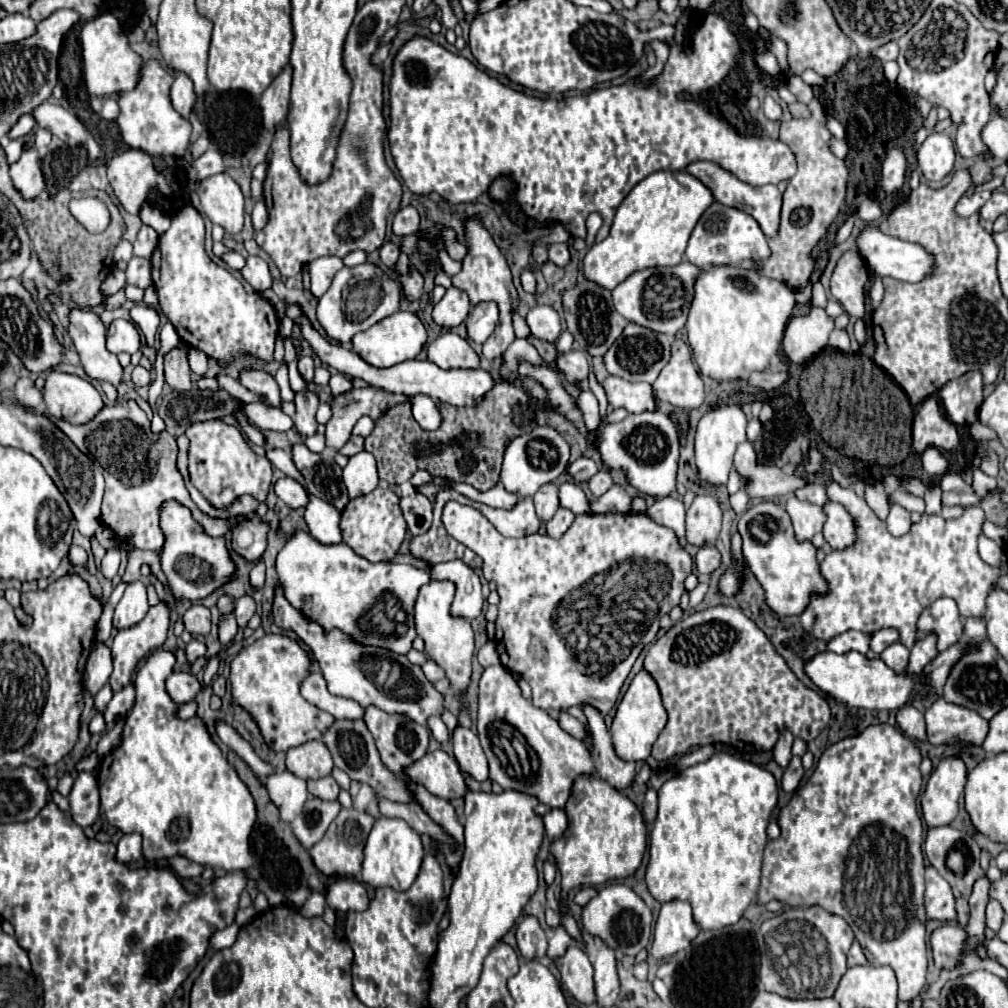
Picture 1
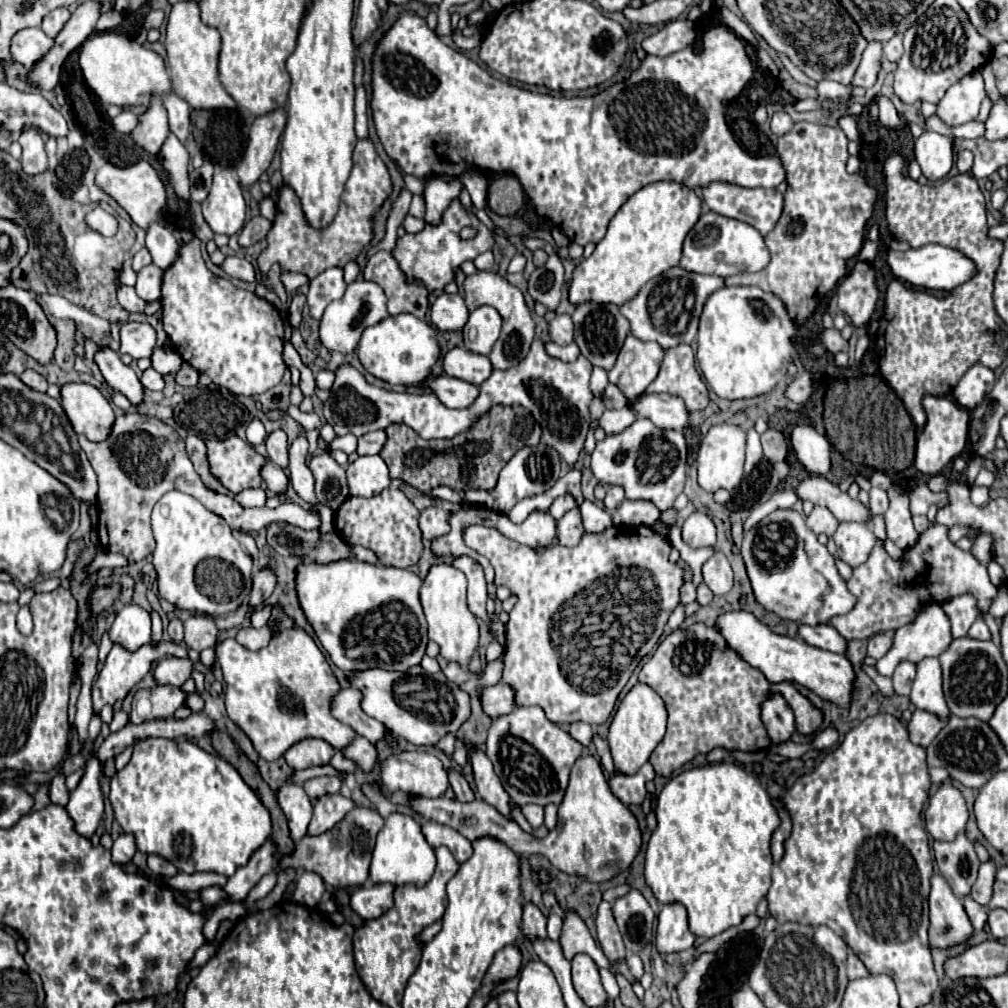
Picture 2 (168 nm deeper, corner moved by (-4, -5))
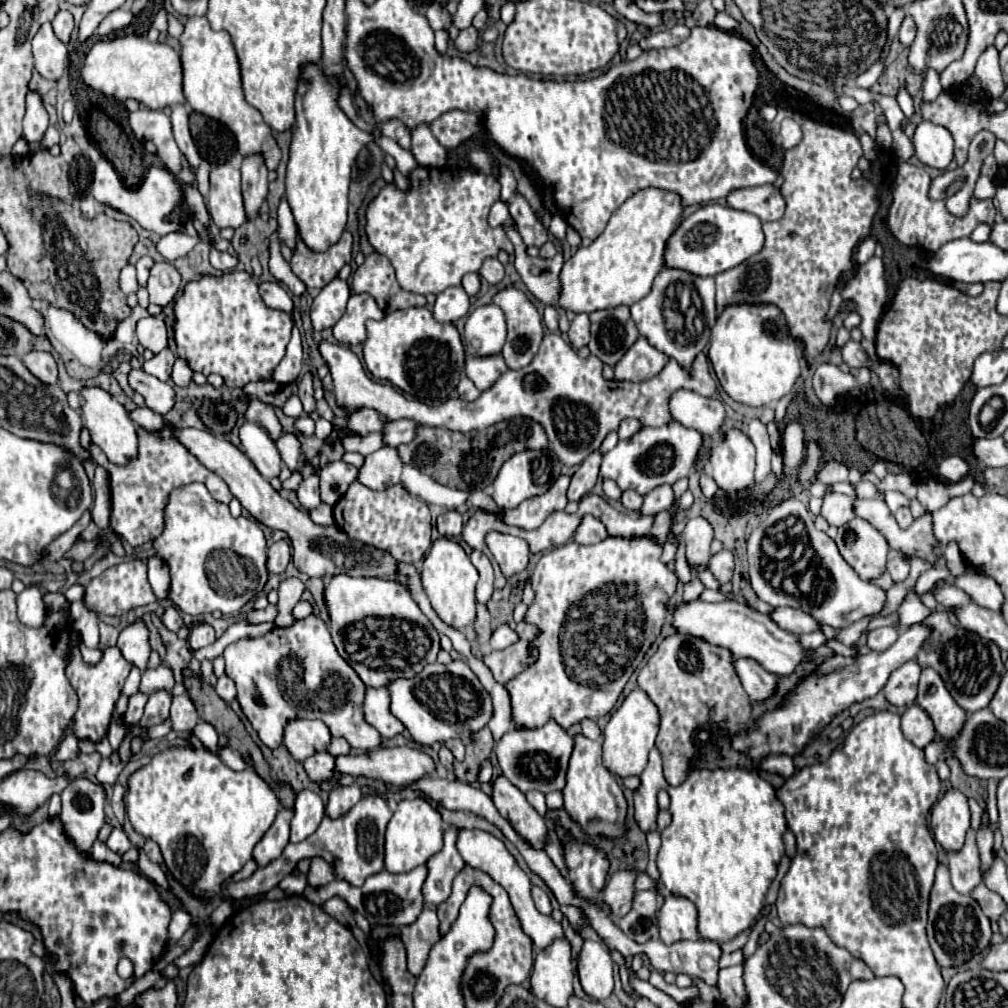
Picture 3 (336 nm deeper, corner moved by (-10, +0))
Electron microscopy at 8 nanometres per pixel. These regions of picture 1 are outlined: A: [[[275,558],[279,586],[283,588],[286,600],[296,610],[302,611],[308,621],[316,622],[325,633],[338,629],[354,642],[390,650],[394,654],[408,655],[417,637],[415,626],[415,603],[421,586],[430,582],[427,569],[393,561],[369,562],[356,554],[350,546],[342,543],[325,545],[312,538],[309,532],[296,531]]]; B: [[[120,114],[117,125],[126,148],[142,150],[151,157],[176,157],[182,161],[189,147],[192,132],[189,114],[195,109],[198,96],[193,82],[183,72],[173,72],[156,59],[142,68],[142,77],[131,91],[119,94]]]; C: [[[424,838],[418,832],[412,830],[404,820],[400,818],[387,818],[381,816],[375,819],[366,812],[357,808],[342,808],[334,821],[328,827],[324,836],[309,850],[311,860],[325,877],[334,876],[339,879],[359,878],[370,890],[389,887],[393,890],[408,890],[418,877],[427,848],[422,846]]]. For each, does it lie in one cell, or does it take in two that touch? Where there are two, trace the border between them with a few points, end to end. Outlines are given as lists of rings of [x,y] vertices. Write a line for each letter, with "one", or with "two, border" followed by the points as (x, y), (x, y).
A: one
B: two, border (174, 72), (169, 88), (169, 101), (187, 119)
C: two, border (375, 819), (363, 847), (359, 878)

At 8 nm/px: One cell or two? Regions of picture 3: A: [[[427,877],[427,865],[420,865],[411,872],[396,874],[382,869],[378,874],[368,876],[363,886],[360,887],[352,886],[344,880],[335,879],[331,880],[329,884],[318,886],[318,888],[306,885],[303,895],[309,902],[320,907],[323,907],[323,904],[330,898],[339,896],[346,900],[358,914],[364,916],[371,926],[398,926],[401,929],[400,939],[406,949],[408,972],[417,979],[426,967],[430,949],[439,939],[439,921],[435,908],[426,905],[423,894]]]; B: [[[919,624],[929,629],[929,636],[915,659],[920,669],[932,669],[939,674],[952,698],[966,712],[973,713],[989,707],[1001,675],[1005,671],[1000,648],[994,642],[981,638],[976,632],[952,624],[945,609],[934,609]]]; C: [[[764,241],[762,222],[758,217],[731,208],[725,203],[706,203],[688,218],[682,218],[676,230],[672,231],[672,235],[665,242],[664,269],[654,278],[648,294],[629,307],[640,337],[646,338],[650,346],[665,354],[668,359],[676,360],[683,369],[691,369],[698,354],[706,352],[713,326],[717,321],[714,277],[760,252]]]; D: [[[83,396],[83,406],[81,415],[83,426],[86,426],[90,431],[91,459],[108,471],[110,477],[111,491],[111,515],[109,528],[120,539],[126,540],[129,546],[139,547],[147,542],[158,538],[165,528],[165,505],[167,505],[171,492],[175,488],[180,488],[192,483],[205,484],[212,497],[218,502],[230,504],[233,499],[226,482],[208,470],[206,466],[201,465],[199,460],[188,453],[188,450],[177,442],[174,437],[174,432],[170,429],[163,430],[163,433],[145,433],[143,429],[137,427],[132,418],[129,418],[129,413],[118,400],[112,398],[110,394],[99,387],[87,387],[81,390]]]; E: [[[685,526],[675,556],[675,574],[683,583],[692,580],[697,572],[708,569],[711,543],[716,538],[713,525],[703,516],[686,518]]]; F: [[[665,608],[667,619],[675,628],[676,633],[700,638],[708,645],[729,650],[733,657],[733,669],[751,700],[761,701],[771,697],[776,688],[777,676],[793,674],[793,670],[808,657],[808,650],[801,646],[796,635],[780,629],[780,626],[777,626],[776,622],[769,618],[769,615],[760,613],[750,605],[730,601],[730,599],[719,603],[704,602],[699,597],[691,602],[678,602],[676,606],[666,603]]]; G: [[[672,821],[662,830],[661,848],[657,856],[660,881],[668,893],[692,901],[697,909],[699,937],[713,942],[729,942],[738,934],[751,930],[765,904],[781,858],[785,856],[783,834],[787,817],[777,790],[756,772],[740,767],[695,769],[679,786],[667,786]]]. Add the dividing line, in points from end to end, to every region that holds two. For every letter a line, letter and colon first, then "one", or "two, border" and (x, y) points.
A: two, border (427, 905), (410, 924), (405, 925), (401, 929)
B: one
C: two, border (664, 267), (684, 269), (701, 277), (713, 277)
D: two, border (137, 427), (137, 454), (124, 464), (112, 463), (99, 447), (93, 443)
E: two, border (680, 540), (684, 543), (684, 555), (693, 574)
F: two, border (733, 658), (752, 657), (768, 671), (777, 675)
G: one

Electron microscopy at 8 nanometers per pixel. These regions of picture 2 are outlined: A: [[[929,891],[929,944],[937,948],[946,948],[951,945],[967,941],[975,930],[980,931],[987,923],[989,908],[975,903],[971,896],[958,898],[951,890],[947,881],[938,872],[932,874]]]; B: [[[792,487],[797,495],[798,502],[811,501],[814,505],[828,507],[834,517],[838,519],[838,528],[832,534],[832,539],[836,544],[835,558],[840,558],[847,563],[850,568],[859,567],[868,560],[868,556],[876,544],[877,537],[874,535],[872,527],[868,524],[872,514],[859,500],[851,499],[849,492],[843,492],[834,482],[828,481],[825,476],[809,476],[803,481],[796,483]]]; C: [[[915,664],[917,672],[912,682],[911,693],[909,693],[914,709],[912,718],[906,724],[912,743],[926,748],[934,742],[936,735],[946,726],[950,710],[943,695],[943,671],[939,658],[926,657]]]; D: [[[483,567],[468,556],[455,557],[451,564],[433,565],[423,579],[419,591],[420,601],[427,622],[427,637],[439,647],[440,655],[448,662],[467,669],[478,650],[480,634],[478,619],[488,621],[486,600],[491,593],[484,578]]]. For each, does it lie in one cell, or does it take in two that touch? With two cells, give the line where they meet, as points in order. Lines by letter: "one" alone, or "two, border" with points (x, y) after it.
A: two, border (962, 899), (963, 908), (974, 930)
B: two, border (839, 522), (842, 520), (858, 520), (867, 523)
C: two, border (914, 709), (929, 710), (946, 720)
D: two, border (450, 564), (457, 568), (465, 577), (466, 605), (477, 617)

